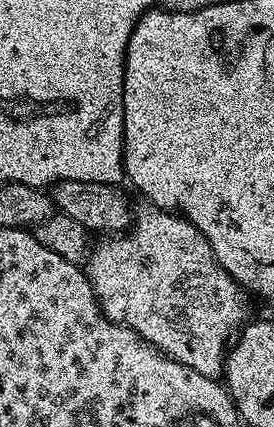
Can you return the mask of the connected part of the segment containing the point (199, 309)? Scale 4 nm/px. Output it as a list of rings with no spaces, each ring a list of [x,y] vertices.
[[[145,203],[143,207],[135,213],[127,232],[109,235],[89,251],[86,271],[100,309],[108,320],[123,321],[172,360],[198,370],[203,376],[219,377],[224,371],[226,345],[249,323],[249,293],[220,265],[214,250],[210,250],[210,242],[185,216],[154,204]]]

